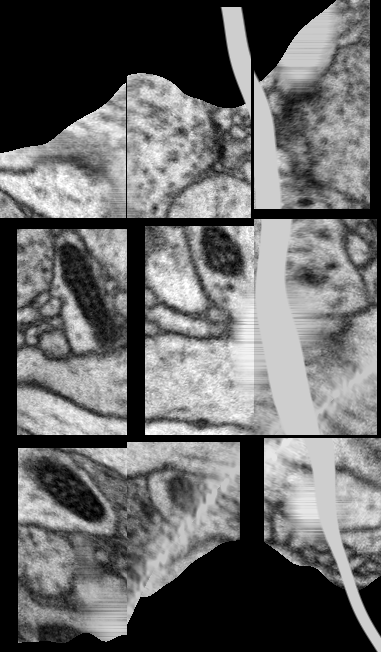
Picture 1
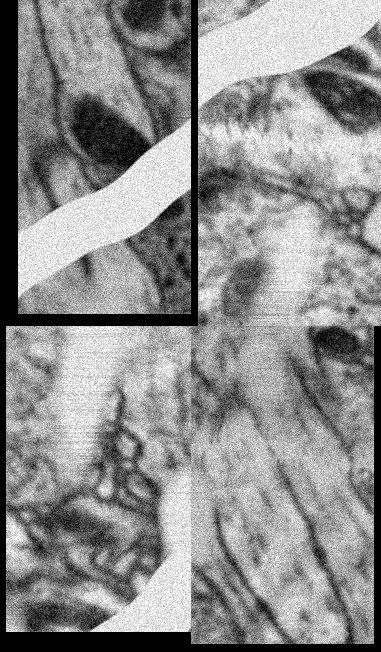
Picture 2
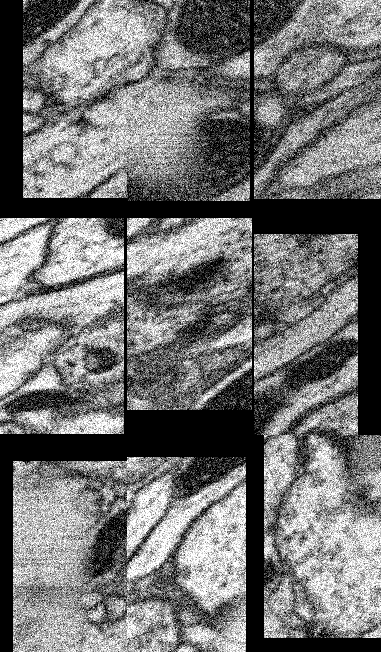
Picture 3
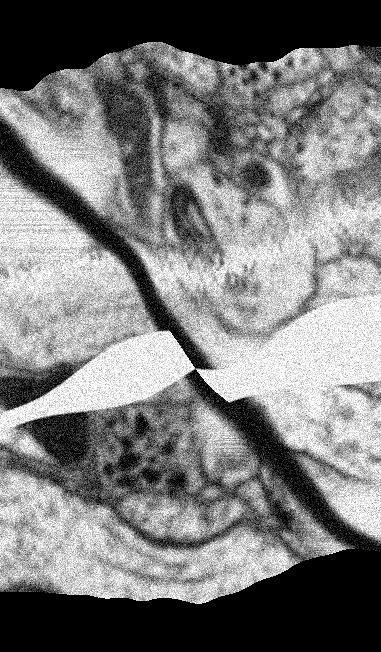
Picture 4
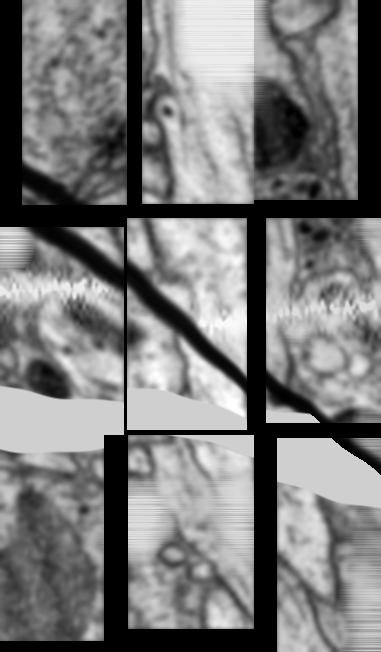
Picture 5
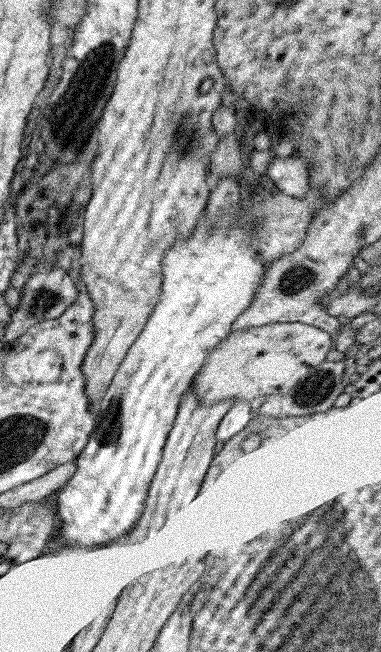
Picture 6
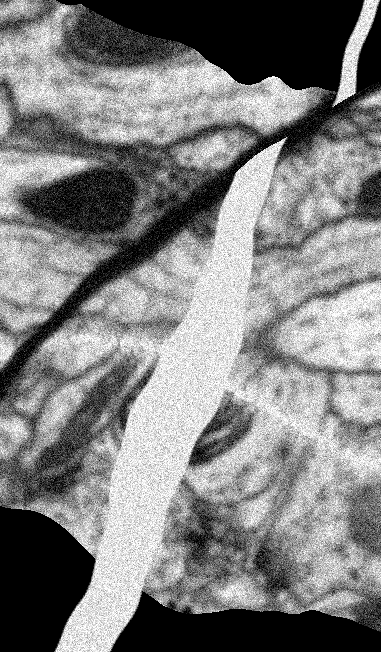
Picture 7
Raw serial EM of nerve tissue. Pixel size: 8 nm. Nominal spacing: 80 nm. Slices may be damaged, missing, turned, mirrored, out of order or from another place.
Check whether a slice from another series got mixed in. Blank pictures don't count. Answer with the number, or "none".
3

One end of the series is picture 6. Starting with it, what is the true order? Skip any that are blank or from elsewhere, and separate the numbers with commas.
6, 5, 4, 7, 2, 1

